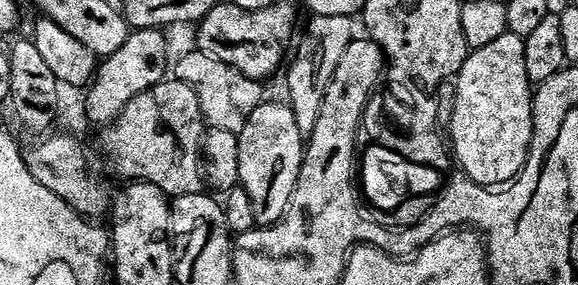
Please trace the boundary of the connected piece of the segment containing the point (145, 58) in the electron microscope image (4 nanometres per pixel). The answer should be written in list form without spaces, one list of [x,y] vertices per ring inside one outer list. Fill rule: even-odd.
[[[132,30],[122,48],[118,52],[107,55],[97,65],[96,72],[92,76],[92,81],[86,87],[88,95],[84,98],[84,114],[92,122],[97,122],[97,127],[103,128],[112,122],[122,112],[122,108],[134,96],[146,92],[154,84],[165,81],[168,70],[168,42],[164,39],[165,31],[158,30]]]

